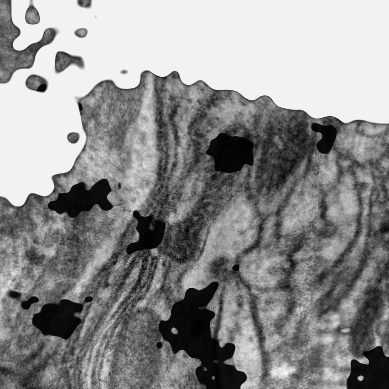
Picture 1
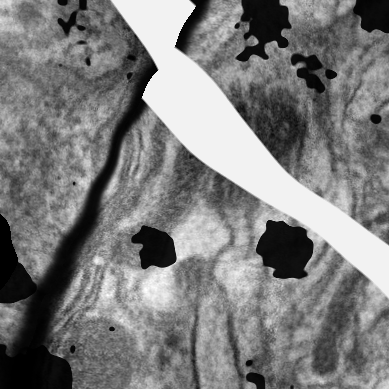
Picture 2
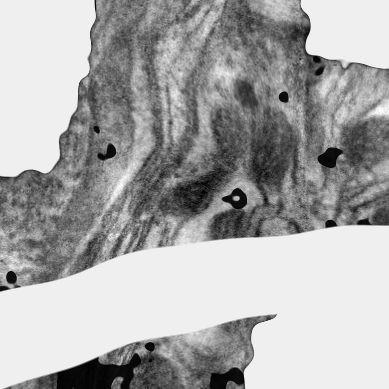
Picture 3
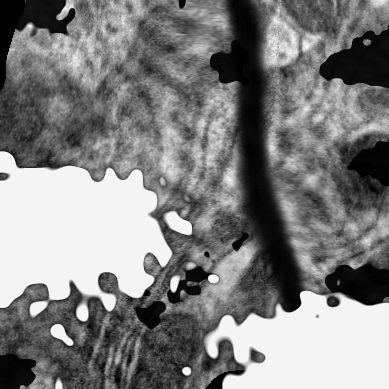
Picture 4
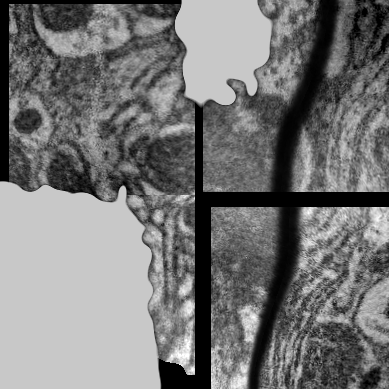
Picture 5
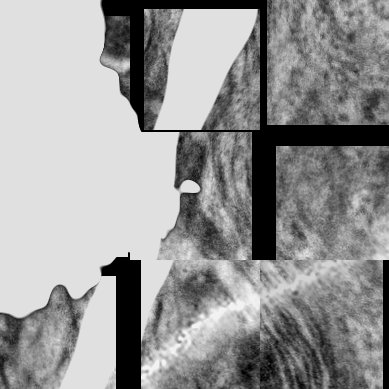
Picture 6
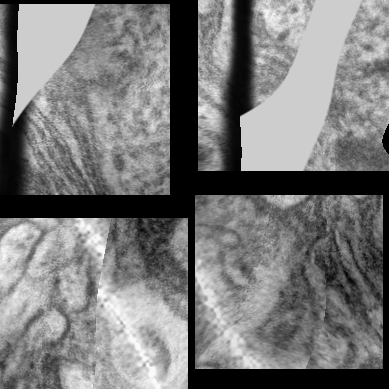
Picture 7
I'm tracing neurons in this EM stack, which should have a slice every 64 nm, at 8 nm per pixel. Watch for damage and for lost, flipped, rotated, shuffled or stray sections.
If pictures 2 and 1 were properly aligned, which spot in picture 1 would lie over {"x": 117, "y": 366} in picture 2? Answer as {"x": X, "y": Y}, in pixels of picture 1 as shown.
{"x": 151, "y": 355}

